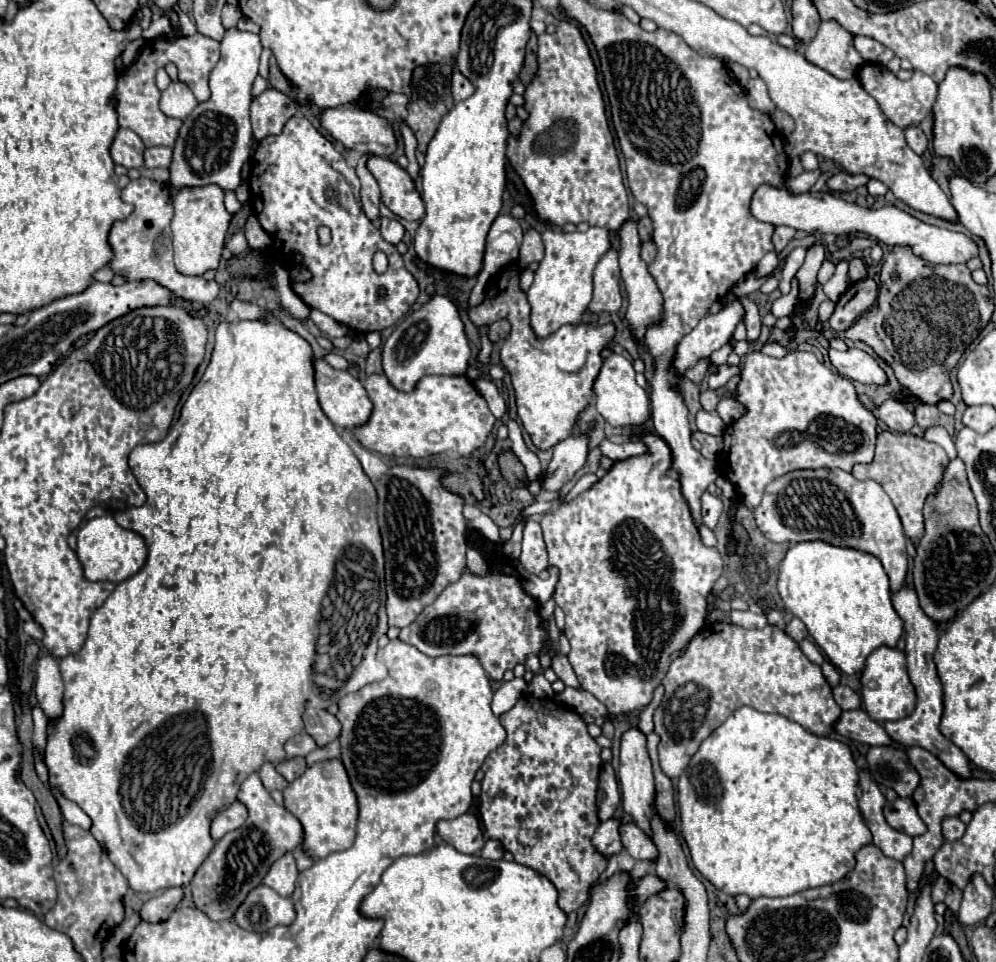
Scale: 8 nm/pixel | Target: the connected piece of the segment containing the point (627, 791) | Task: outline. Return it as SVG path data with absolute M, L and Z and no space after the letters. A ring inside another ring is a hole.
M628 728L622 734L620 742L620 768L618 768L618 780L622 790L622 806L624 810L636 820L636 824L650 834L650 806L654 802L654 776L652 776L652 764L646 750L646 734L642 734L638 728Z

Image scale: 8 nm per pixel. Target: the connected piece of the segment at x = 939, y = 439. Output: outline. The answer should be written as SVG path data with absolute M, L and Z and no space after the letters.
M932 426L932 428L924 430L924 436L922 436L922 438L926 438L928 442L936 442L936 444L940 444L940 446L946 450L946 454L948 454L950 458L956 458L954 440L952 440L952 436L946 432L944 426Z

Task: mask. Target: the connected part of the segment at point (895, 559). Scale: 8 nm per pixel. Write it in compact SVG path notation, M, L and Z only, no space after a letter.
M828 468L788 472L768 484L754 516L762 534L772 542L822 540L832 546L860 550L860 538L864 538L864 552L882 562L890 578L890 590L896 592L904 584L908 556L902 522L892 500L874 480L860 482L844 470Z

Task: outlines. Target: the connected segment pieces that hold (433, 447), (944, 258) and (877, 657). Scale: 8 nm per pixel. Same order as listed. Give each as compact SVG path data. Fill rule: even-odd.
M380 374L366 378L364 388L374 410L368 422L356 426L352 432L364 448L384 456L426 458L446 450L470 456L486 442L496 422L486 400L466 376L424 376L414 392L398 392Z
M762 184L752 196L750 212L756 220L772 226L790 226L802 232L822 232L822 234L836 234L836 236L862 232L890 246L910 244L916 256L924 258L930 264L966 264L970 258L978 256L976 242L962 232L952 232L946 228L926 224L896 206L884 206L878 210L860 208L858 204L848 204L840 196L834 196L830 192L792 194L786 184L784 186Z
M890 646L876 648L866 660L864 672L860 676L860 684L862 684L864 708L876 722L906 718L916 706L916 692L906 672L906 656L898 648L890 648Z

